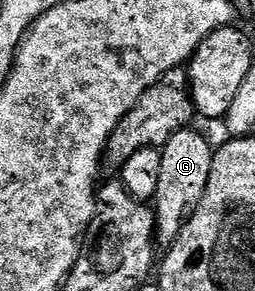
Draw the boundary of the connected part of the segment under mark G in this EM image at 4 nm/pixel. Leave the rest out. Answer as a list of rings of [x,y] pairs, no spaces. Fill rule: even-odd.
[[[191,128],[178,131],[160,150],[162,156],[162,177],[158,179],[158,192],[154,199],[156,216],[156,238],[161,247],[167,248],[178,240],[182,228],[194,216],[198,204],[202,204],[202,196],[206,192],[206,184],[210,180],[213,149]]]

